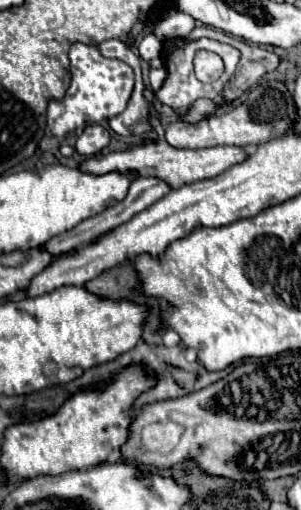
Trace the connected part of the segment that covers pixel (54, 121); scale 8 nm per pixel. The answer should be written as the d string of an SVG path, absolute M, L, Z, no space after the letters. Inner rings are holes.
M73 43L69 51L71 59L71 85L61 101L49 101L47 127L55 137L65 137L71 131L79 131L93 123L103 123L123 113L127 99L133 91L133 71L119 59L107 59L97 47L85 43Z

